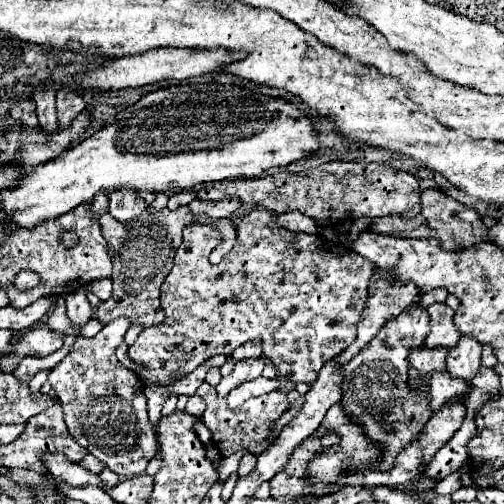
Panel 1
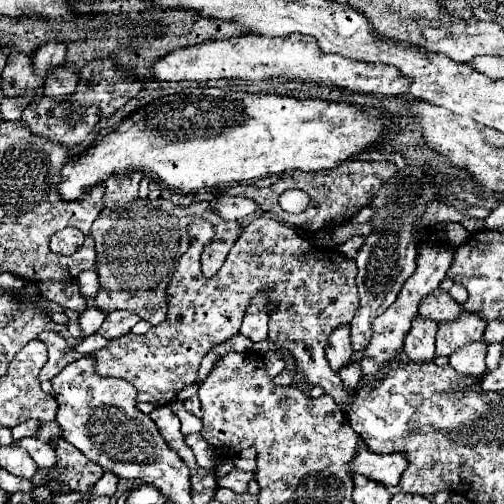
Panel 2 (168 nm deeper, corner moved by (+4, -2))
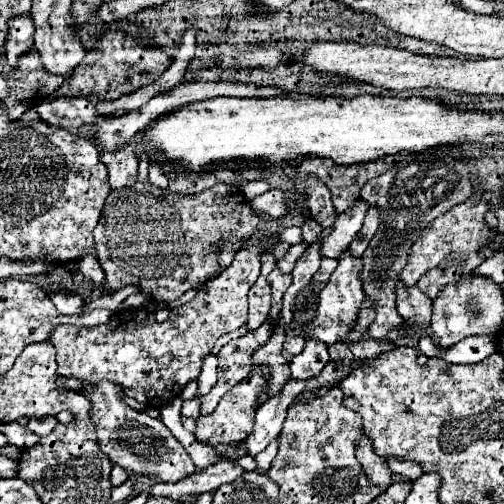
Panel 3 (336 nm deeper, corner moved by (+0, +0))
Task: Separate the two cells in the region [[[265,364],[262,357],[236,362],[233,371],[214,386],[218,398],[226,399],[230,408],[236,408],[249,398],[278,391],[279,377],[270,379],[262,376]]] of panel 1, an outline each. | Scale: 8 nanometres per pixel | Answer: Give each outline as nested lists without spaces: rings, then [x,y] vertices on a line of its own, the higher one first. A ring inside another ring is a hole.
[[[262,357],[236,362],[233,371],[229,375],[224,376],[217,386],[214,386],[218,398],[226,399],[229,392],[237,388],[237,386],[262,376],[265,364],[266,361]]]
[[[259,376],[254,380],[249,380],[231,390],[226,397],[226,402],[229,403],[230,408],[236,408],[243,402],[263,394],[278,391],[280,378],[276,377],[273,379]]]

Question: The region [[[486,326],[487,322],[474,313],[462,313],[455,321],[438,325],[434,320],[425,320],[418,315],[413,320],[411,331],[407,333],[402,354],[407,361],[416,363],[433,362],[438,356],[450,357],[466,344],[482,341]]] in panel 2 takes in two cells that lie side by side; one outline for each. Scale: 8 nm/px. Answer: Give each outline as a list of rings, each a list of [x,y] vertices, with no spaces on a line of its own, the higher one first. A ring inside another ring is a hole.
[[[462,313],[455,321],[438,324],[437,356],[450,357],[466,344],[482,341],[487,322],[478,314]]]
[[[416,316],[411,331],[407,333],[402,350],[407,361],[433,362],[438,357],[436,354],[437,331],[437,322]]]

